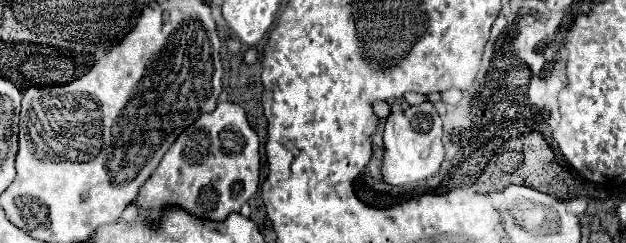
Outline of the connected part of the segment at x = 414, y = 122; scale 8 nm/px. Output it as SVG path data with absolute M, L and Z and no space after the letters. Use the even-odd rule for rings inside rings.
M431 102L409 106L407 110L401 112L391 112L383 128L385 154L381 164L381 182L391 186L405 186L437 174L445 156L441 136L443 136L441 118Z

